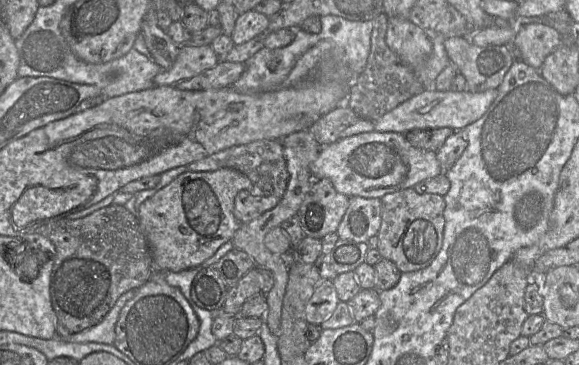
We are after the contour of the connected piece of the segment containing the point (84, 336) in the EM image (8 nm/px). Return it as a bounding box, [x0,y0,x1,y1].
[63,289,138,345]

